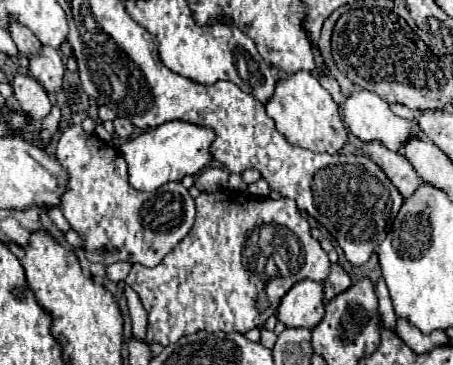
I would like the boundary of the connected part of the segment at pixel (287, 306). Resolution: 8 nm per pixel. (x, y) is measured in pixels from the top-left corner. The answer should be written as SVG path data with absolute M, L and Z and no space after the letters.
M303 279L291 287L291 291L279 303L277 319L285 327L305 327L313 329L325 315L323 285L311 279Z

